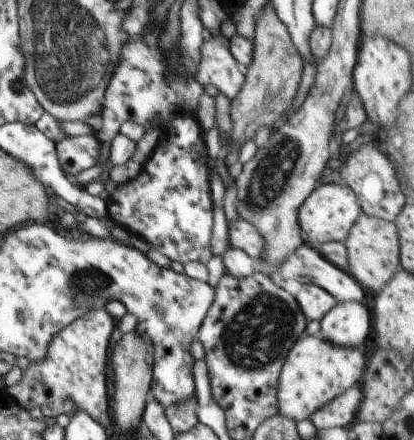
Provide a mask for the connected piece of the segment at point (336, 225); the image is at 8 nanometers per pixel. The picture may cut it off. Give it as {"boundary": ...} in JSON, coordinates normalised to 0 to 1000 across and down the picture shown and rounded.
{"boundary":[[[795,416],[768,420],[720,477],[722,509],[737,552],[761,573],[773,575],[773,559],[792,550],[831,550],[845,518],[870,493],[874,473],[862,459],[857,439],[833,420]]]}

